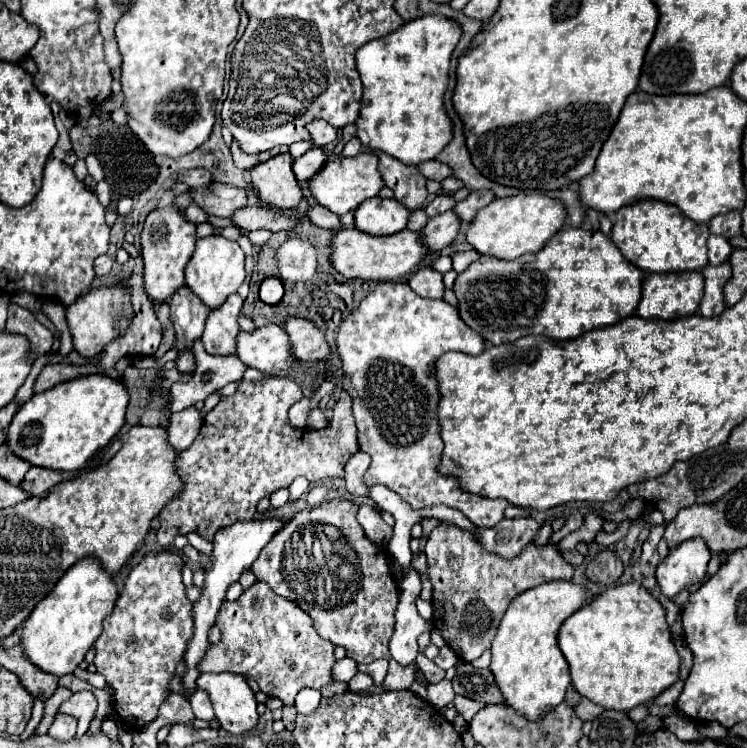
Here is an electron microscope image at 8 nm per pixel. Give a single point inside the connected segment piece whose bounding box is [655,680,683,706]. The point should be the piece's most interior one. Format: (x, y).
(671, 694)

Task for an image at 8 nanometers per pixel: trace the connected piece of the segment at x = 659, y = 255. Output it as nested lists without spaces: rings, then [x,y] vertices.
[[[641,200],[615,214],[611,240],[621,254],[645,272],[685,272],[701,270],[707,266],[707,226],[697,224],[683,216],[683,212],[671,204]]]

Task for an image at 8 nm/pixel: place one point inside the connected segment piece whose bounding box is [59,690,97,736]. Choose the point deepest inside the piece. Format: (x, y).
(82, 705)

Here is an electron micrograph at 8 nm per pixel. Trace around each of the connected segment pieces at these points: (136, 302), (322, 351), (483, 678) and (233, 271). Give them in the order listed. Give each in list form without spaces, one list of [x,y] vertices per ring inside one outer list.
[[[131,274],[129,278],[121,280],[123,288],[131,290],[133,302],[133,322],[125,330],[125,334],[113,342],[109,342],[97,366],[113,368],[125,356],[153,356],[161,344],[161,324],[155,316],[155,306],[147,300],[143,292],[143,274]]]
[[[287,318],[283,330],[289,336],[291,354],[299,362],[321,362],[329,354],[329,346],[325,342],[323,332],[309,320],[303,318]]]
[[[461,664],[453,678],[455,694],[481,700],[485,704],[501,704],[503,696],[495,686],[495,678],[489,670],[477,670],[469,664]]]
[[[215,234],[197,240],[197,250],[193,252],[189,264],[185,266],[185,286],[189,286],[189,290],[195,296],[199,296],[199,300],[209,310],[219,308],[219,304],[223,304],[229,294],[237,292],[243,280],[245,280],[245,254],[237,242],[231,242]]]

